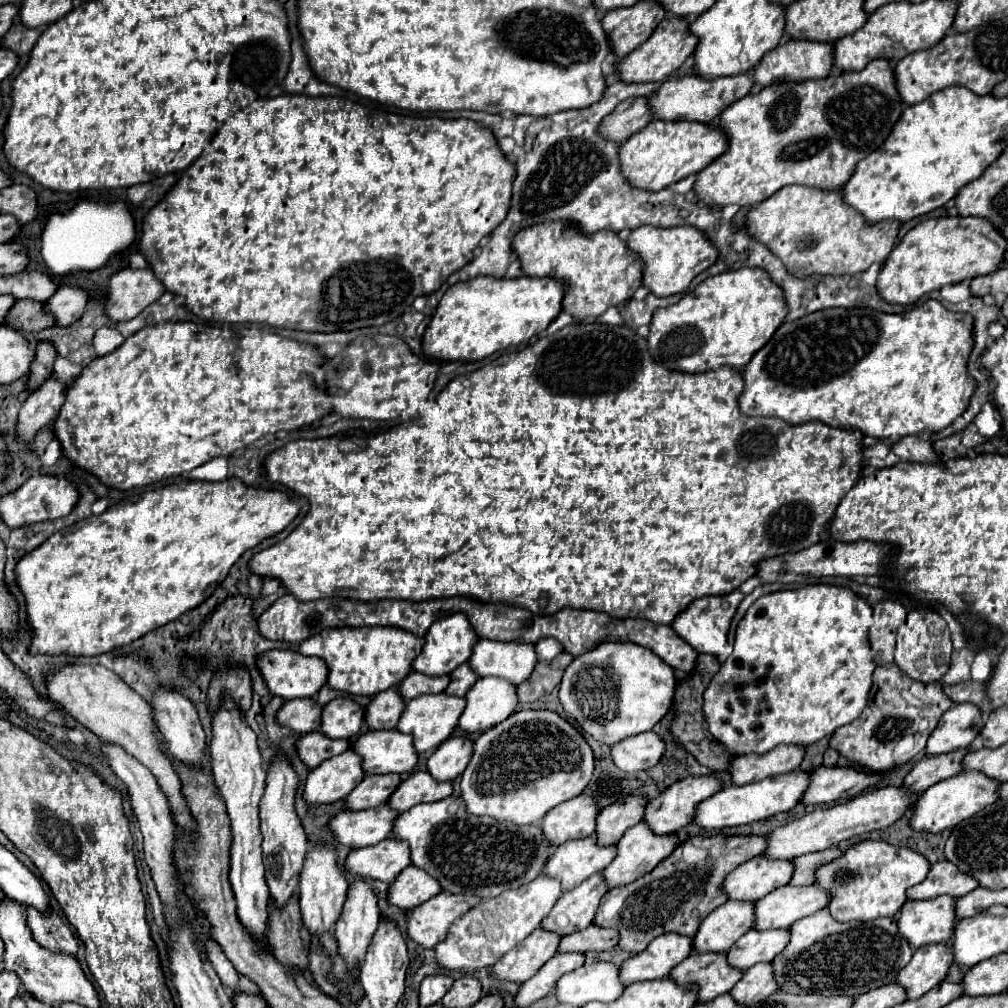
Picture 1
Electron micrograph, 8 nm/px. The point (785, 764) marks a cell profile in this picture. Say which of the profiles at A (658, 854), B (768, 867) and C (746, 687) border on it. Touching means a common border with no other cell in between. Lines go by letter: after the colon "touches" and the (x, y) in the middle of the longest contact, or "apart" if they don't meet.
A: apart
B: apart
C: touches (771, 749)

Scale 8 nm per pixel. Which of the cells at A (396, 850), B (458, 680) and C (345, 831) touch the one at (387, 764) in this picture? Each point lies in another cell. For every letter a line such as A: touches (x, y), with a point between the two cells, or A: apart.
A: apart
B: apart
C: apart

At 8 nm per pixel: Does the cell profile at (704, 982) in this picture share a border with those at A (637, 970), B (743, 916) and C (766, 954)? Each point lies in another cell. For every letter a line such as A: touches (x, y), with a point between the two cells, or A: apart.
A: touches (680, 962)
B: touches (710, 951)
C: touches (733, 965)

